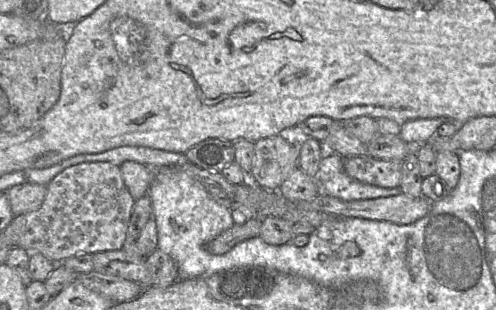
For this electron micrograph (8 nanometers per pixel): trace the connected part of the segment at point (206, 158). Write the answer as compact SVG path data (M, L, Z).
M214 138L198 143L185 155L200 168L221 172L234 161L235 150L231 141Z

